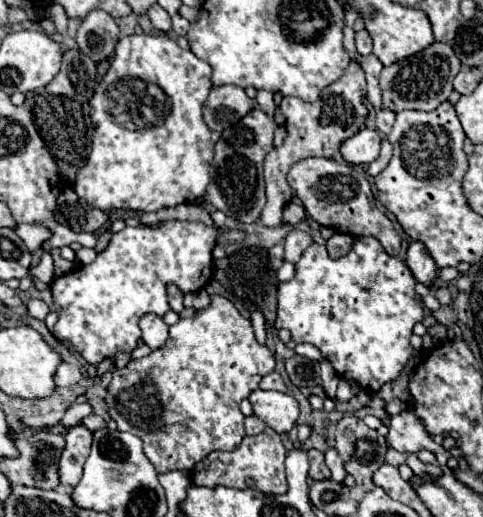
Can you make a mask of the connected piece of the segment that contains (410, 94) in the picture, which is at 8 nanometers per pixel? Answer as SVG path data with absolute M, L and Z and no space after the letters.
M433 42L429 48L399 60L391 66L385 66L379 74L379 86L383 90L383 104L393 112L403 110L435 110L447 96L453 92L453 78L461 68L459 58L455 56L453 48L443 42Z

